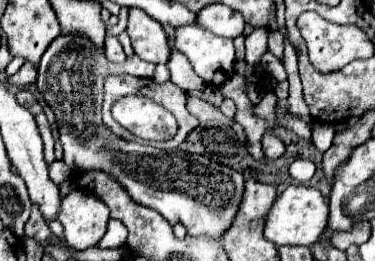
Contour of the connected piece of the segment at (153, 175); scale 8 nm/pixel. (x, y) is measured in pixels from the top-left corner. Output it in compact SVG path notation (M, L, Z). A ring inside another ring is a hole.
M59 34L43 54L37 72L37 90L55 112L63 160L71 170L103 172L111 176L129 192L133 202L157 210L171 224L181 222L189 236L223 238L243 200L243 174L179 148L159 150L115 136L101 120L103 82L107 76L123 76L125 72L123 66L107 60L103 48L95 46L87 36Z

